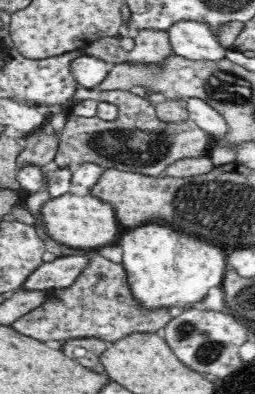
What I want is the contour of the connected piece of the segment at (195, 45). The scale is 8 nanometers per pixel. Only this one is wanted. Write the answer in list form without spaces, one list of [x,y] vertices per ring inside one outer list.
[[[203,21],[174,22],[168,30],[172,50],[176,55],[191,60],[219,60],[225,58],[223,48],[211,27]]]

